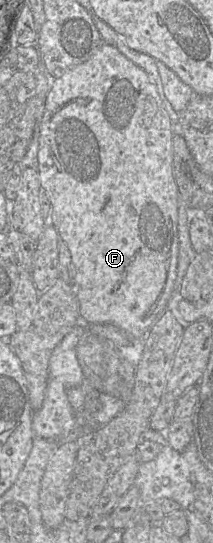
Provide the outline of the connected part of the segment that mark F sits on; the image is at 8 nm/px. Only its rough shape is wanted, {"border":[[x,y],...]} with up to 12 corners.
{"border":[[103,42],[55,77],[38,175],[80,317],[178,289],[173,125]]}

